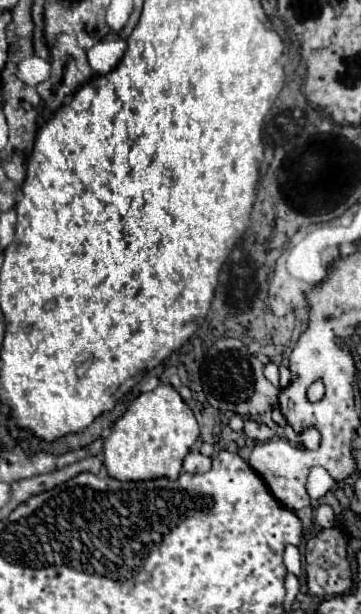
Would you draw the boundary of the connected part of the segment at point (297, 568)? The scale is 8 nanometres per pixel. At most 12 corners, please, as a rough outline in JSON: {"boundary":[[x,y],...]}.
{"boundary":[[285,549],[285,567],[289,573],[301,577],[299,549]]}

